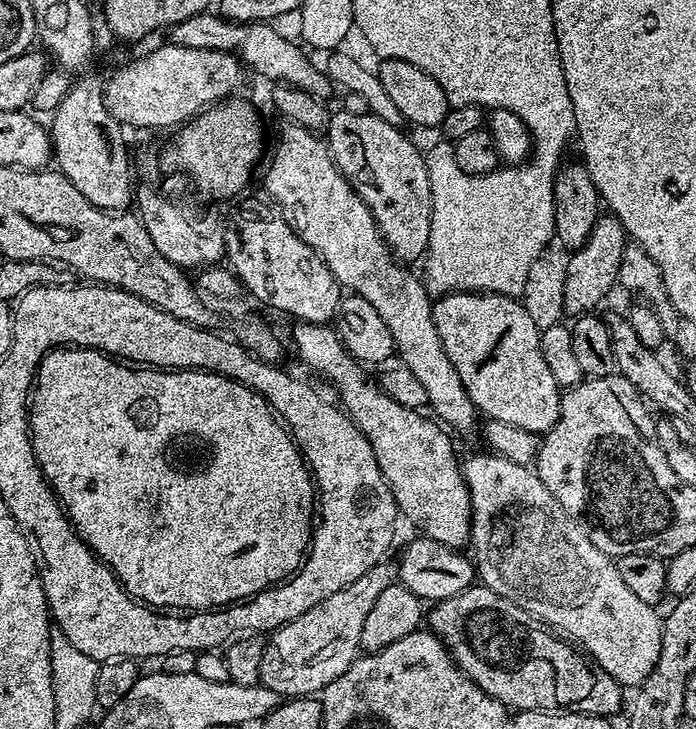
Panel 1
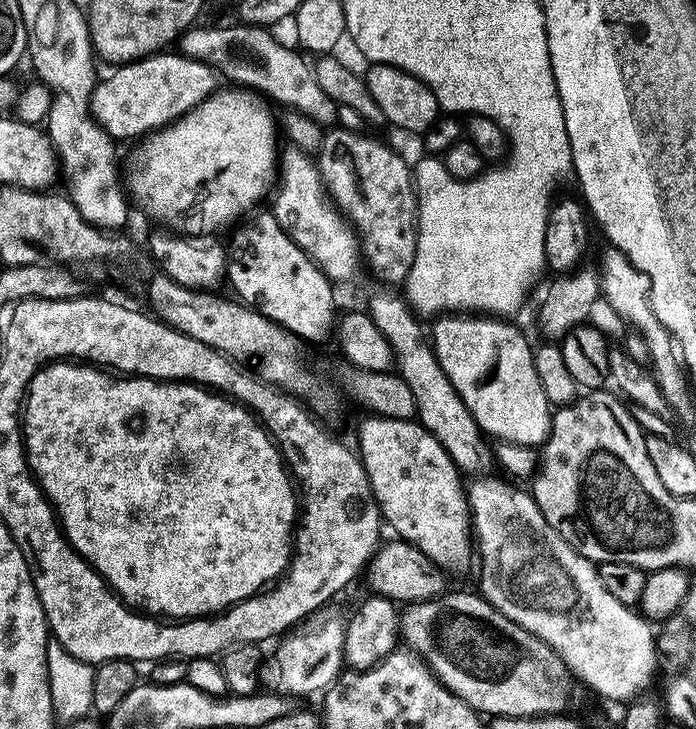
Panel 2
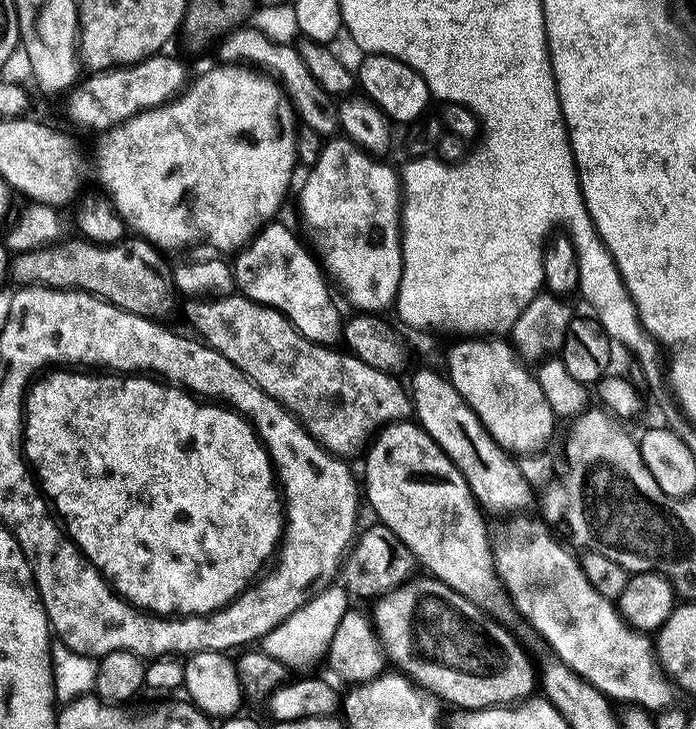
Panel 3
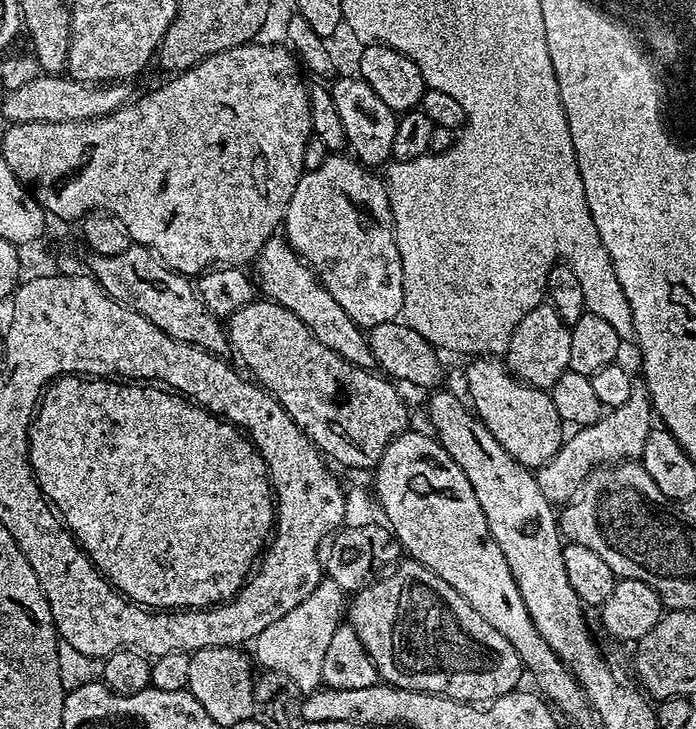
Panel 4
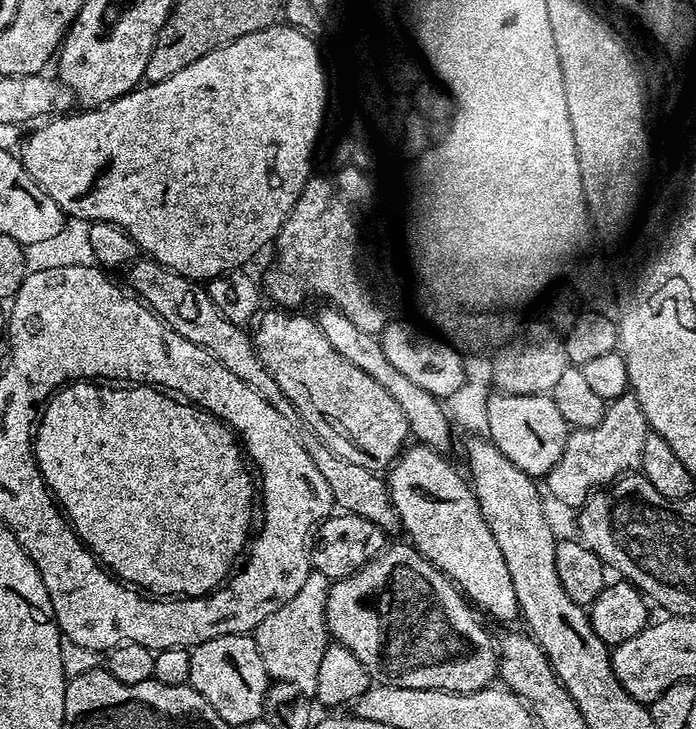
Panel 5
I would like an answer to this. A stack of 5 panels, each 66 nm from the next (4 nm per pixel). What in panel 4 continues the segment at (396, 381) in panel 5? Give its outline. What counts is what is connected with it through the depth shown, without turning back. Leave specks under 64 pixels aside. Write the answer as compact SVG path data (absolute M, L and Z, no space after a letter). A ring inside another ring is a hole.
M277 234L264 243L260 253L256 255L254 261L254 283L267 299L276 304L286 306L296 315L300 321L312 331L312 336L322 342L334 354L338 354L346 362L350 362L359 368L371 369L374 361L372 357L372 347L368 345L368 338L365 329L359 328L334 302L334 298L326 291L320 283L319 276L300 259L283 235Z

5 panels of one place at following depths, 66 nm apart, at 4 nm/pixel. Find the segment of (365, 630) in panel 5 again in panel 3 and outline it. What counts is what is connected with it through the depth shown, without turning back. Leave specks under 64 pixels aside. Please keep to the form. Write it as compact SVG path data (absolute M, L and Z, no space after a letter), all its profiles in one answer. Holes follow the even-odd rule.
M424 578L428 580L409 579L400 585L399 588L393 588L392 591L384 593L375 601L376 609L370 612L370 619L374 625L375 632L380 640L380 647L384 649L385 657L389 661L392 660L397 669L409 680L415 682L425 692L433 697L445 700L448 704L456 704L457 709L471 710L473 708L495 708L497 706L508 706L513 702L519 702L531 695L531 688L534 688L534 668L531 668L532 660L524 653L524 648L507 632L505 625L499 620L493 620L487 612L483 612L478 606L474 606L474 602L470 602L466 598L462 598L462 594L458 594L454 590L450 590L450 586L446 586L441 580L435 578Z

